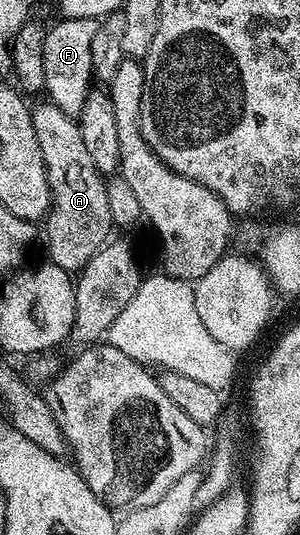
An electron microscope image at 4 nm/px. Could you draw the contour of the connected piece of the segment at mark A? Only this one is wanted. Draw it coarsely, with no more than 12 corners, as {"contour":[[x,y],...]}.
{"contour":[[30,116],[50,186],[48,259],[77,273],[111,238],[75,116]]}

